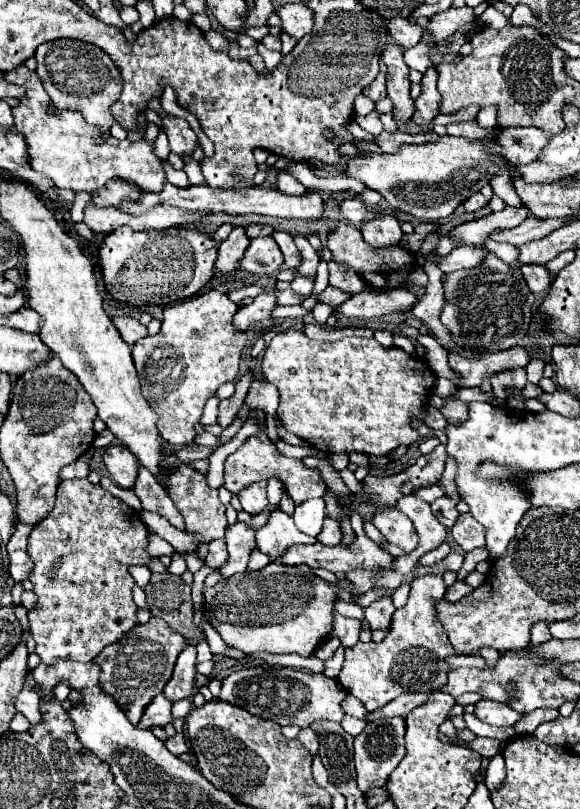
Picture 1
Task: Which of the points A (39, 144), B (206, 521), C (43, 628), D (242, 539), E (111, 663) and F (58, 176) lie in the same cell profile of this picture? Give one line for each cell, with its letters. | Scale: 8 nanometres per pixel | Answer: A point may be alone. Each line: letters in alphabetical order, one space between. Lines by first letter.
A F
B
C
D
E

